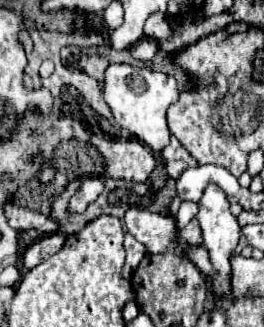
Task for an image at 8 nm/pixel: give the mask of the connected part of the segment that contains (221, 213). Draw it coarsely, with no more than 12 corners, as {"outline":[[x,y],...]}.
{"outline":[[209,184],[197,214],[213,274],[207,294],[231,294],[241,228],[225,192]]}

